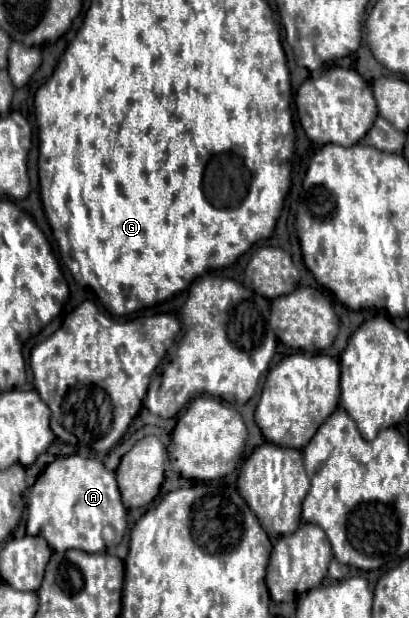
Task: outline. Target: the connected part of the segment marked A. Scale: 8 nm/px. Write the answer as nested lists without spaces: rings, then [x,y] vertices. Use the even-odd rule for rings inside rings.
[[[77,454],[57,458],[46,466],[37,482],[28,489],[25,499],[27,534],[43,536],[57,552],[69,548],[105,552],[109,546],[117,546],[127,530],[127,510],[119,496],[115,472],[107,470],[93,458],[81,458]],[[107,526],[113,528],[113,538],[105,536]]]

